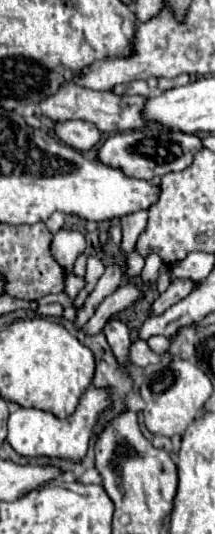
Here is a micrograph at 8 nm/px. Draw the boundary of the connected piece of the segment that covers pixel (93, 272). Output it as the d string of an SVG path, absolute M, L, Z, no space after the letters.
M87 256L85 286L83 286L83 290L79 292L79 296L73 300L75 306L81 306L81 302L85 300L85 294L89 294L89 290L93 290L93 286L97 284L97 278L103 274L103 270L105 270L105 266L103 266L103 262L101 262L99 258L95 258L95 256Z

